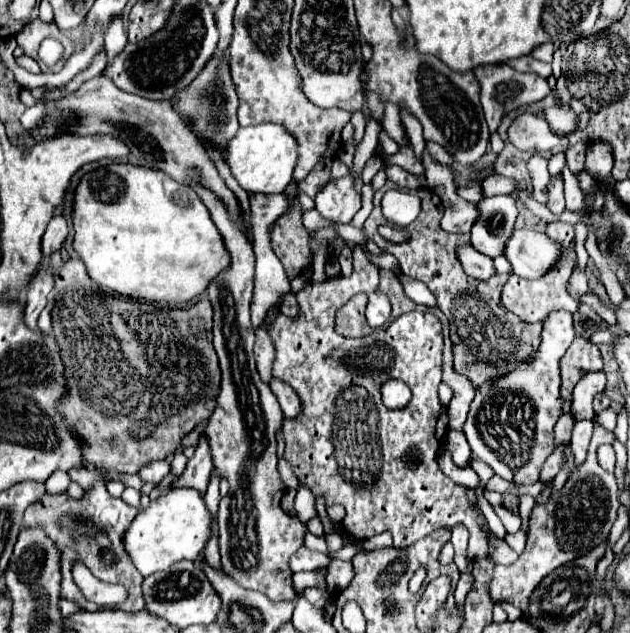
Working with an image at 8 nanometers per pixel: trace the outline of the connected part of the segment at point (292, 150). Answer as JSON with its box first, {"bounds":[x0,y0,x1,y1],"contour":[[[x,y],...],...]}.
{"bounds":[225,123,297,193],"contour":[[[261,123],[251,127],[239,127],[237,135],[227,143],[225,163],[231,175],[247,193],[283,193],[293,179],[297,161],[297,141],[275,123]]]}

